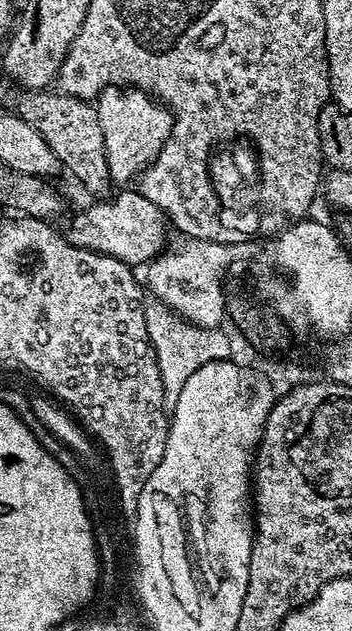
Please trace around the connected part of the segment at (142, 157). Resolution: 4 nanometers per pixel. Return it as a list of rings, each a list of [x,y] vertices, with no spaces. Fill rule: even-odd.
[[[111,87],[96,99],[111,182],[137,178],[160,155],[174,126],[174,115],[161,101],[133,87]]]

